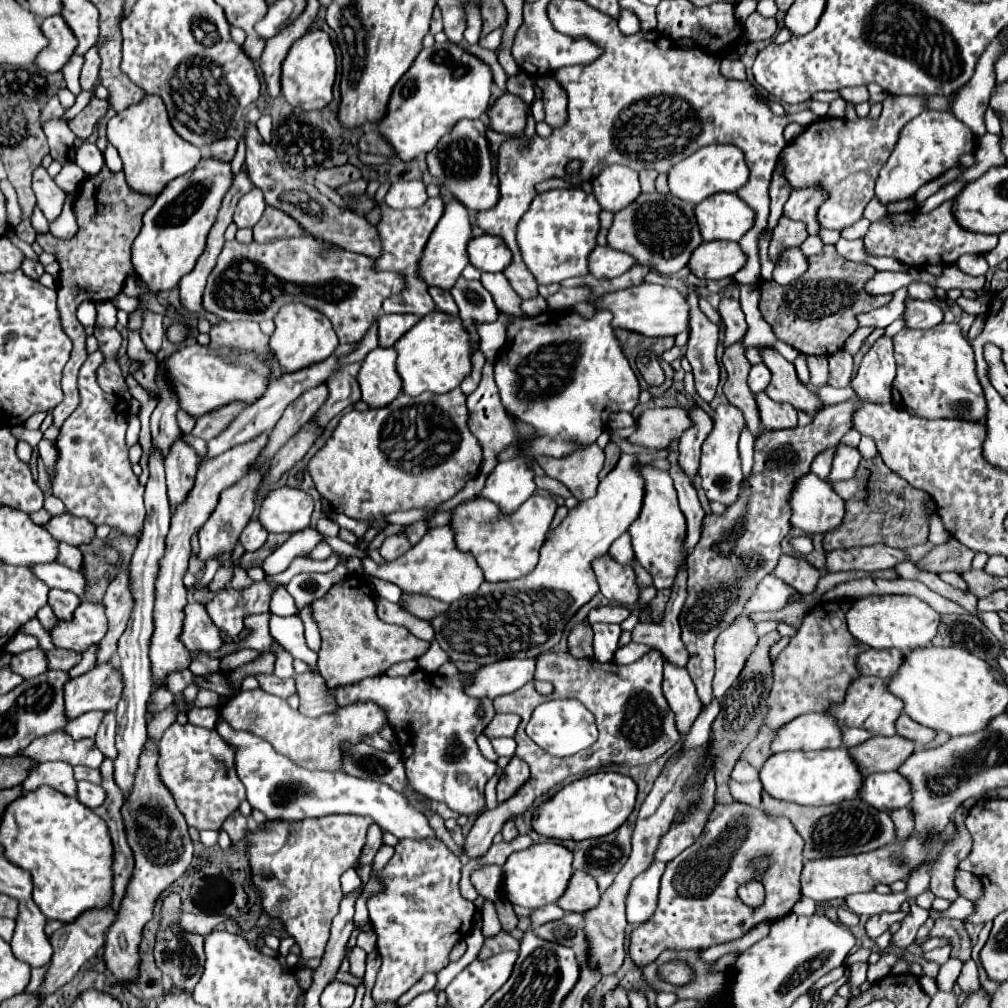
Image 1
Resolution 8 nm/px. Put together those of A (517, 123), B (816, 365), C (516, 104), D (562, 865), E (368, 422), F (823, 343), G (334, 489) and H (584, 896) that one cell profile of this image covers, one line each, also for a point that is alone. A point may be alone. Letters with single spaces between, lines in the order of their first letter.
A C
B
D
E G
F
H

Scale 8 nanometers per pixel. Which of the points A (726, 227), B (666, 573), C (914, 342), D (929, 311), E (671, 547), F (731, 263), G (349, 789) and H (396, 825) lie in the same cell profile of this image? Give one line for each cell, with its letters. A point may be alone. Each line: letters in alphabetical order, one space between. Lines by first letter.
A
B E
C
D
F
G H

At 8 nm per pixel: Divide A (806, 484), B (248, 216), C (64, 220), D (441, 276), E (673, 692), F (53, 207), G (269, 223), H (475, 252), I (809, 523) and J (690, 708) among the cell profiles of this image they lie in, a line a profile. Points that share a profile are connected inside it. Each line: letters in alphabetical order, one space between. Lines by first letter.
A I
B
C
D
E J
F
G
H

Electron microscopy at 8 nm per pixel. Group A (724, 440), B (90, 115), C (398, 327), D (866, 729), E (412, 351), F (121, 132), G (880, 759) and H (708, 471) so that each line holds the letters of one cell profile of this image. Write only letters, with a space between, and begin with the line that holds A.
A H
B
C
D
E
F
G

